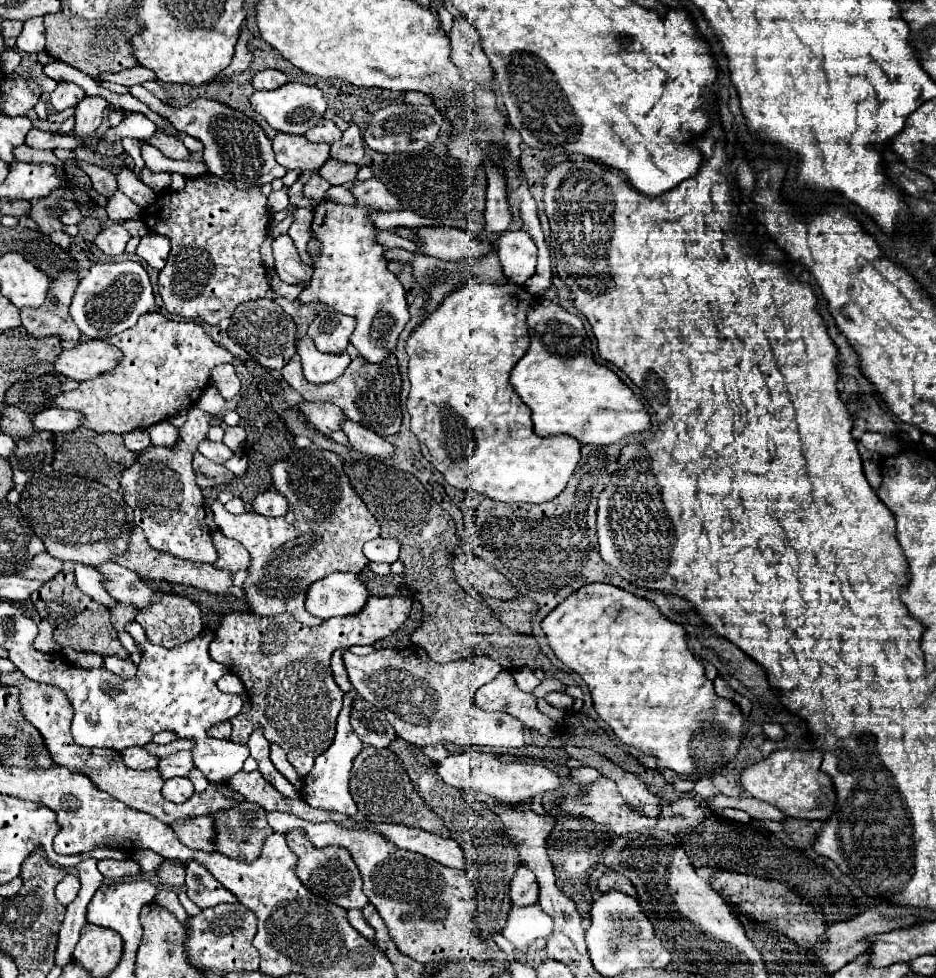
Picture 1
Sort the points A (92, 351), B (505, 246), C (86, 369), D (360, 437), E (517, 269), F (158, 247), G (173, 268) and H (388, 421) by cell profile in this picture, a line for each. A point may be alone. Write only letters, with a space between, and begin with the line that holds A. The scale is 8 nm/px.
A C
B E
D
F
G
H

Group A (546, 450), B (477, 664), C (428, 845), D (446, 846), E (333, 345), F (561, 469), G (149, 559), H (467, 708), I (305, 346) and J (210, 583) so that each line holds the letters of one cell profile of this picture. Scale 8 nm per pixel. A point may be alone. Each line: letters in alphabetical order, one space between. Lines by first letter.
A F
B H
C D
E
G J
I

